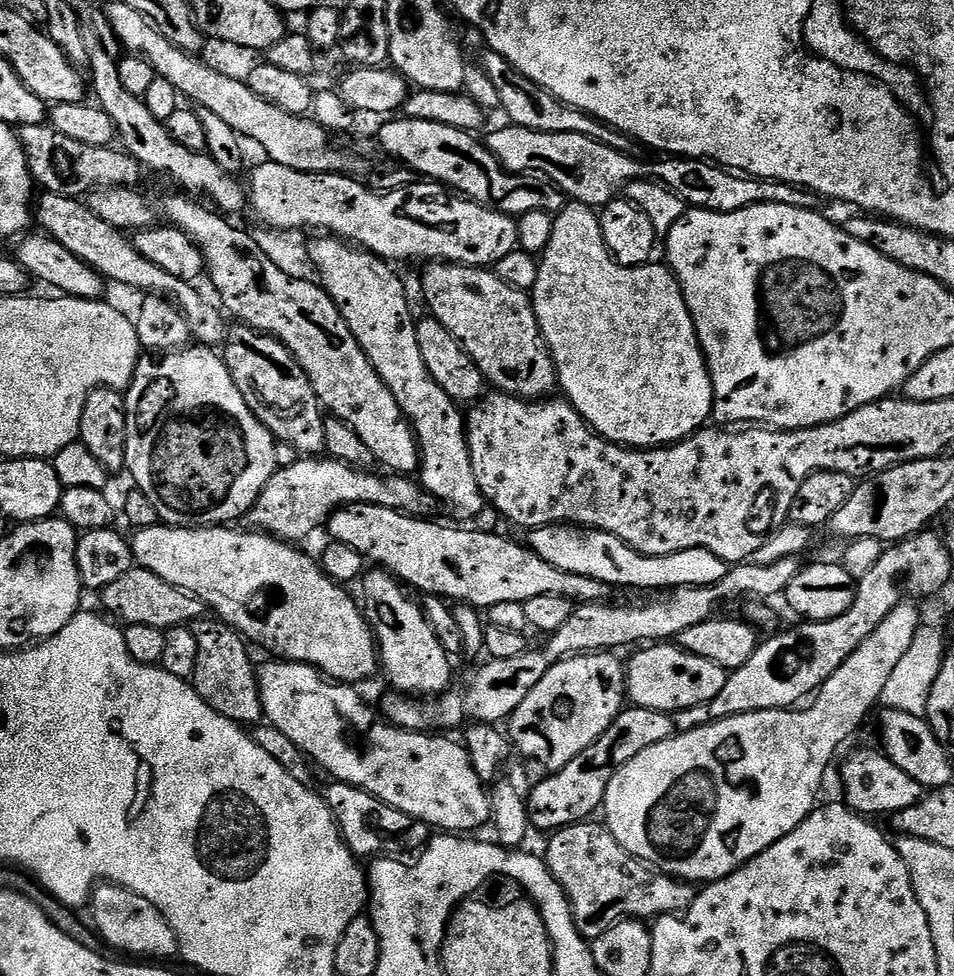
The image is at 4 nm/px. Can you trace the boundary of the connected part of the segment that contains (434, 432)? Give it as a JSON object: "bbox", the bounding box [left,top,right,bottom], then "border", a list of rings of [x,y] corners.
{"bbox":[308,238,486,516],"border":[[[316,238],[308,244],[310,258],[315,271],[318,273],[318,283],[324,289],[324,293],[335,302],[346,326],[350,326],[350,334],[362,346],[366,358],[378,370],[382,382],[394,394],[394,400],[404,412],[404,417],[412,425],[412,431],[416,434],[416,443],[420,446],[420,467],[418,480],[425,492],[429,492],[437,501],[449,504],[460,516],[476,516],[483,508],[486,501],[480,486],[476,481],[474,466],[471,462],[468,449],[468,429],[466,416],[461,405],[434,382],[430,370],[426,370],[426,361],[422,359],[422,350],[418,346],[418,334],[416,326],[417,317],[412,317],[412,308],[408,305],[408,292],[400,281],[400,276],[395,272],[393,265],[376,256],[365,248],[358,248],[349,244],[343,238]]]}

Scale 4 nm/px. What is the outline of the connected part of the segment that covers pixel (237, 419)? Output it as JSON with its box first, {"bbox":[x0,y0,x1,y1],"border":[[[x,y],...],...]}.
{"bbox":[124,346,277,528],"border":[[[189,346],[182,348],[178,352],[169,352],[157,358],[152,354],[141,355],[140,361],[136,364],[136,373],[132,383],[126,389],[124,397],[126,402],[126,462],[124,463],[127,475],[132,475],[132,480],[139,491],[154,502],[154,510],[158,510],[161,521],[173,525],[177,528],[210,528],[213,526],[228,526],[239,518],[247,517],[252,507],[256,505],[256,499],[262,494],[266,482],[276,473],[276,459],[274,450],[277,441],[258,422],[258,418],[250,410],[249,399],[234,386],[234,378],[230,378],[230,370],[224,364],[223,355],[219,351],[213,350],[208,346]]]}

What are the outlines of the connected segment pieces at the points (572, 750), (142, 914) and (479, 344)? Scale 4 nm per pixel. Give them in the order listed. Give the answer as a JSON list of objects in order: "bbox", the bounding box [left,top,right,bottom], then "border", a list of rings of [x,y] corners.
[{"bbox":[510,651,626,773],"border":[[[615,651],[610,652],[585,652],[582,656],[569,656],[567,660],[559,660],[551,670],[546,674],[546,678],[542,678],[542,682],[538,682],[538,686],[534,686],[534,690],[530,690],[530,694],[526,694],[526,702],[522,702],[522,706],[518,706],[518,710],[510,717],[510,725],[516,731],[516,744],[514,740],[514,748],[521,752],[528,760],[533,760],[536,764],[548,768],[549,773],[561,772],[562,769],[570,762],[574,762],[574,758],[578,758],[578,754],[582,754],[582,750],[586,750],[594,742],[598,742],[598,738],[602,738],[602,734],[606,734],[606,730],[614,722],[614,718],[618,718],[618,714],[624,711],[626,707],[626,664],[622,659],[619,660]]]},{"bbox":[90,886,180,958],"border":[[[100,886],[93,891],[90,897],[90,909],[92,908],[92,916],[96,919],[94,923],[95,931],[100,939],[109,948],[121,948],[124,952],[133,952],[133,957],[144,958],[140,956],[176,956],[180,951],[180,943],[176,940],[174,930],[166,922],[164,915],[160,913],[151,904],[146,902],[146,898],[142,898],[138,894],[134,894],[128,888],[117,888],[115,886]]]},{"bbox":[420,262,557,400],"border":[[[432,262],[425,268],[420,284],[432,311],[429,313],[458,338],[493,389],[534,400],[547,397],[548,391],[557,387],[552,352],[538,326],[529,293],[519,292],[488,268],[443,262]]]}]

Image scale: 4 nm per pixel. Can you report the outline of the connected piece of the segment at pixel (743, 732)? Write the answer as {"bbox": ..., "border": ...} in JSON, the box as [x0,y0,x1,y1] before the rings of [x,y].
{"bbox":[602,602,922,886],"border":[[[905,602],[899,604],[890,614],[886,614],[882,626],[878,626],[878,630],[874,630],[874,634],[870,634],[870,638],[866,638],[866,642],[862,642],[862,646],[858,646],[858,650],[854,650],[854,654],[850,654],[850,658],[846,658],[846,662],[842,662],[842,666],[838,666],[838,670],[834,670],[834,674],[830,674],[830,678],[820,687],[818,695],[807,705],[809,708],[805,712],[779,708],[778,710],[738,714],[713,724],[707,724],[698,730],[690,730],[686,734],[675,736],[666,742],[658,742],[654,746],[642,750],[642,754],[638,754],[638,758],[626,762],[626,766],[622,766],[614,774],[602,805],[603,815],[608,815],[606,826],[614,834],[616,841],[630,855],[636,856],[645,864],[655,866],[659,871],[675,876],[677,880],[687,880],[697,886],[703,886],[711,884],[713,880],[726,878],[731,872],[737,872],[746,862],[750,862],[758,854],[762,854],[762,850],[774,846],[774,842],[778,842],[786,834],[790,834],[808,818],[813,808],[817,807],[816,795],[819,794],[820,787],[824,784],[824,775],[827,774],[828,767],[831,766],[832,759],[836,756],[836,751],[863,726],[864,719],[872,712],[872,707],[881,703],[880,695],[882,690],[886,690],[886,682],[889,680],[890,674],[894,674],[894,666],[898,666],[898,662],[905,656],[906,650],[910,648],[910,644],[914,640],[915,632],[922,625],[920,612],[916,607],[915,603]]]}

